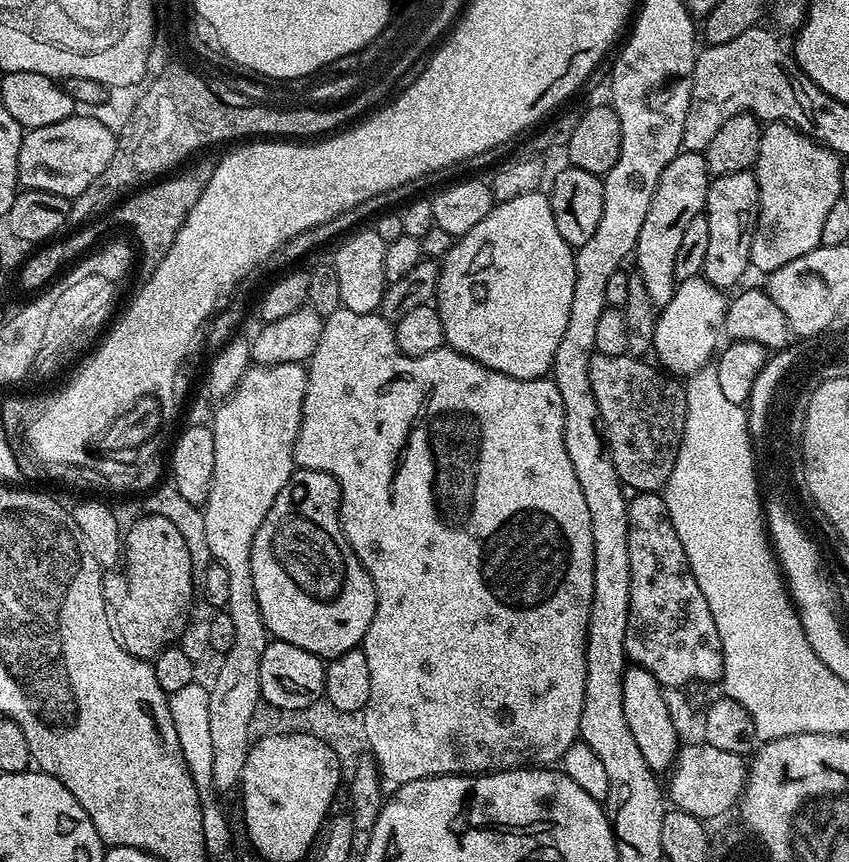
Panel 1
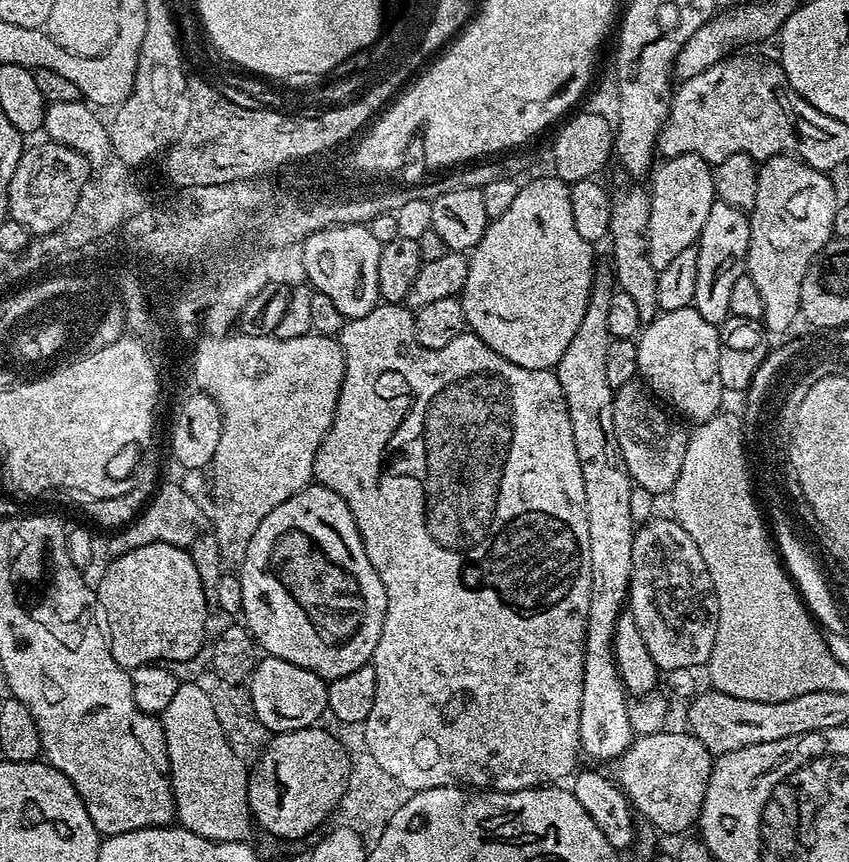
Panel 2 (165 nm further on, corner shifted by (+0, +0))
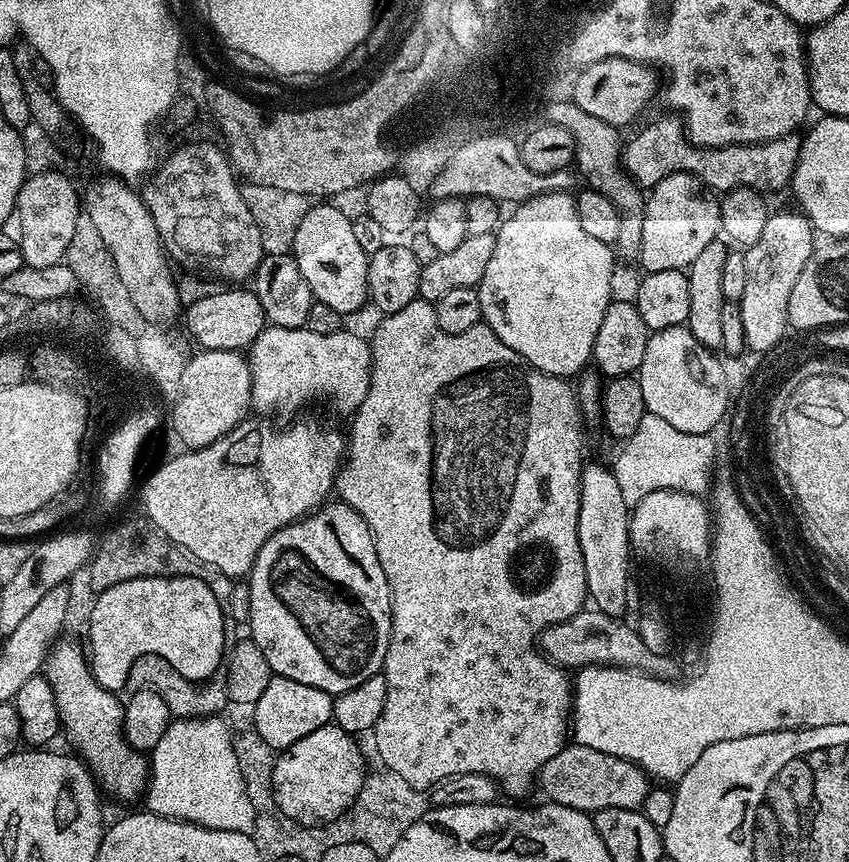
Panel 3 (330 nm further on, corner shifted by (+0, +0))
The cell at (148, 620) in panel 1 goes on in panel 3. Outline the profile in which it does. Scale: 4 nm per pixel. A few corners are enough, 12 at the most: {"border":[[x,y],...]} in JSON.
{"border":[[193,576],[95,593],[92,677],[125,691],[136,658],[184,679],[221,671],[225,609]]}

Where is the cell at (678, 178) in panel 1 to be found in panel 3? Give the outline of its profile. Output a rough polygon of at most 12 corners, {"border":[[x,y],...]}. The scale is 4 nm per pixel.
{"border":[[675,172],[647,193],[638,263],[686,270],[720,235],[719,199]]}

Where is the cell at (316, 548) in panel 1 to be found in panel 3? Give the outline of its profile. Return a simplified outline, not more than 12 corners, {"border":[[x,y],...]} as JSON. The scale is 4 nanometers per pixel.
{"border":[[329,502],[246,581],[275,675],[329,694],[383,669],[372,532]]}

